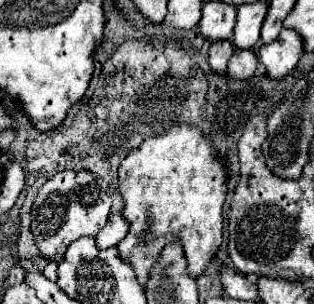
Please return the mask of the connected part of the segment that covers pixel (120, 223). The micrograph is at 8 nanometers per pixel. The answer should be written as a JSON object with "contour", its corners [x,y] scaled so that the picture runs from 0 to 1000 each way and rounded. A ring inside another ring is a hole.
{"contour":[[[357,701],[357,707],[344,714],[344,734],[338,734],[338,740],[325,747],[325,760],[312,766],[306,799],[312,799],[312,813],[344,819],[344,813],[376,806],[382,786],[401,780],[401,766],[408,766],[408,727],[401,727],[401,714],[395,714],[389,701],[369,701],[369,707]]]}

